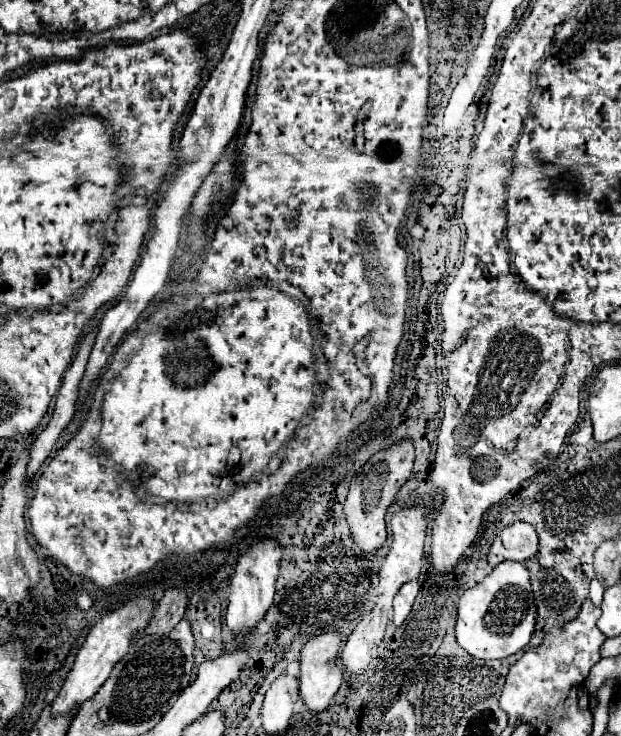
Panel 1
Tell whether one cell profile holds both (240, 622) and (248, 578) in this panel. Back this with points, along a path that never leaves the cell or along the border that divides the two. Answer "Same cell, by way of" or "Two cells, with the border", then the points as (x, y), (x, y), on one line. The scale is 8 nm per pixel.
Same cell, by way of (240, 619)

